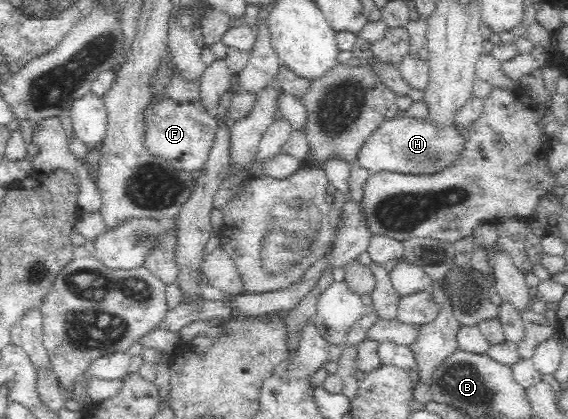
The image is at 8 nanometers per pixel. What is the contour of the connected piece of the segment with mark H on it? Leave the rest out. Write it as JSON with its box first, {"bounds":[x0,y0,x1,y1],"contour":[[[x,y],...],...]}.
{"bounds":[357,115,468,174],"contour":[[[403,115],[392,117],[369,137],[361,147],[357,159],[361,167],[373,174],[393,172],[401,174],[433,174],[441,173],[451,167],[467,146],[468,139],[457,129],[455,123],[437,127],[428,116],[412,119]]]}

